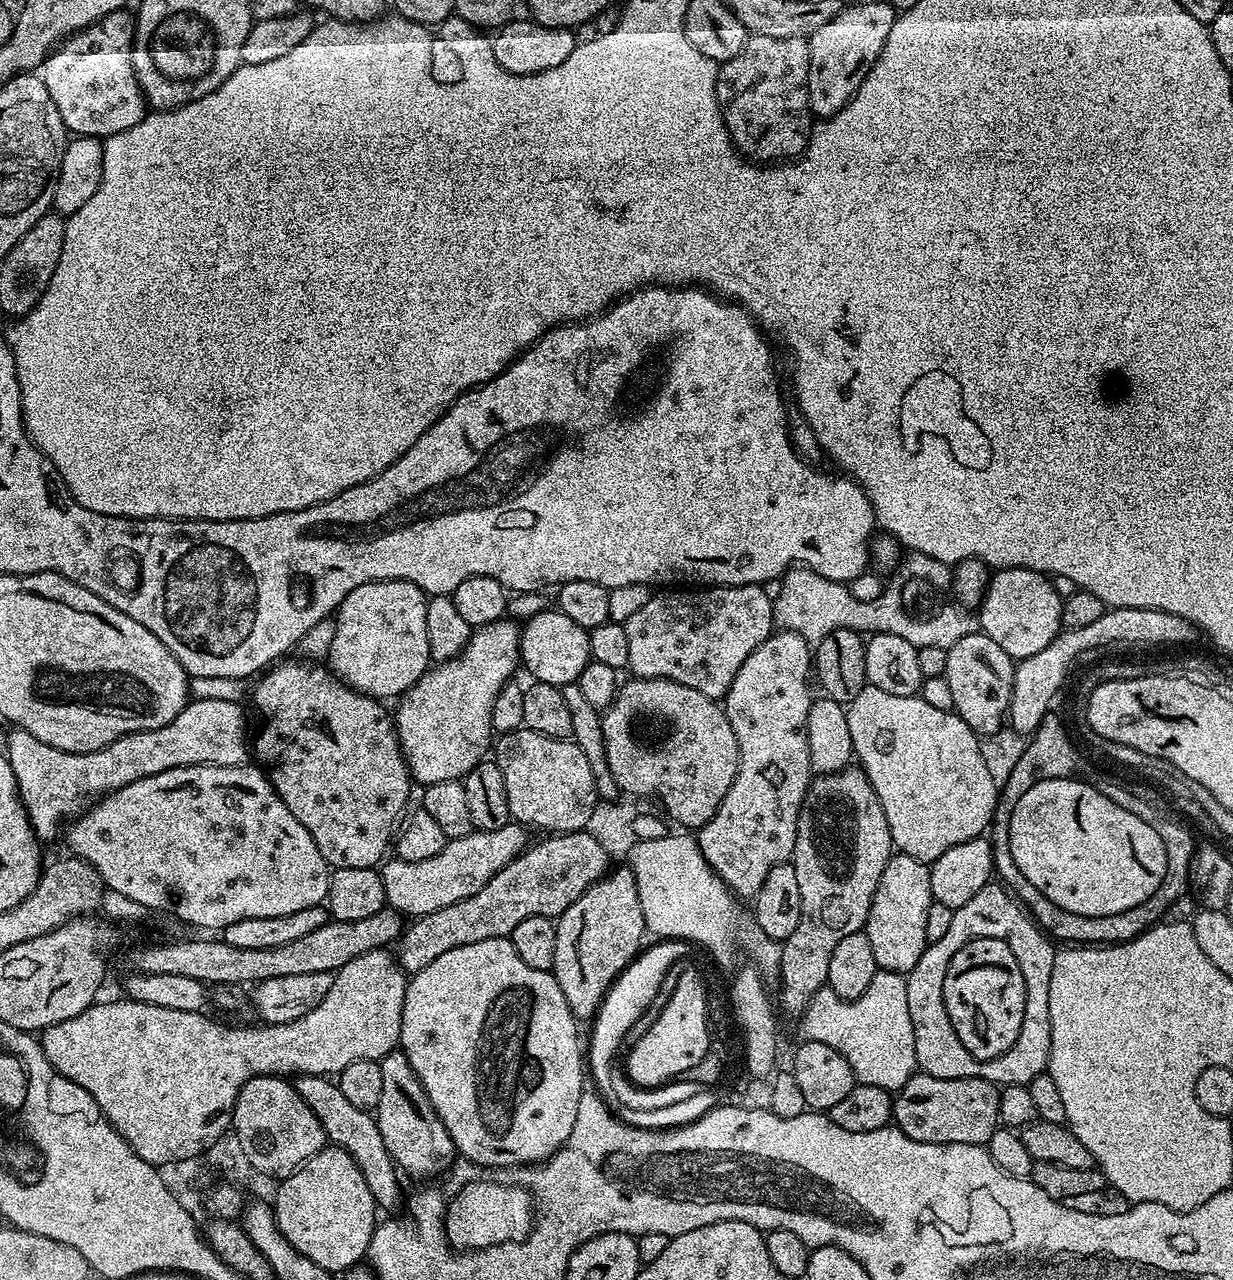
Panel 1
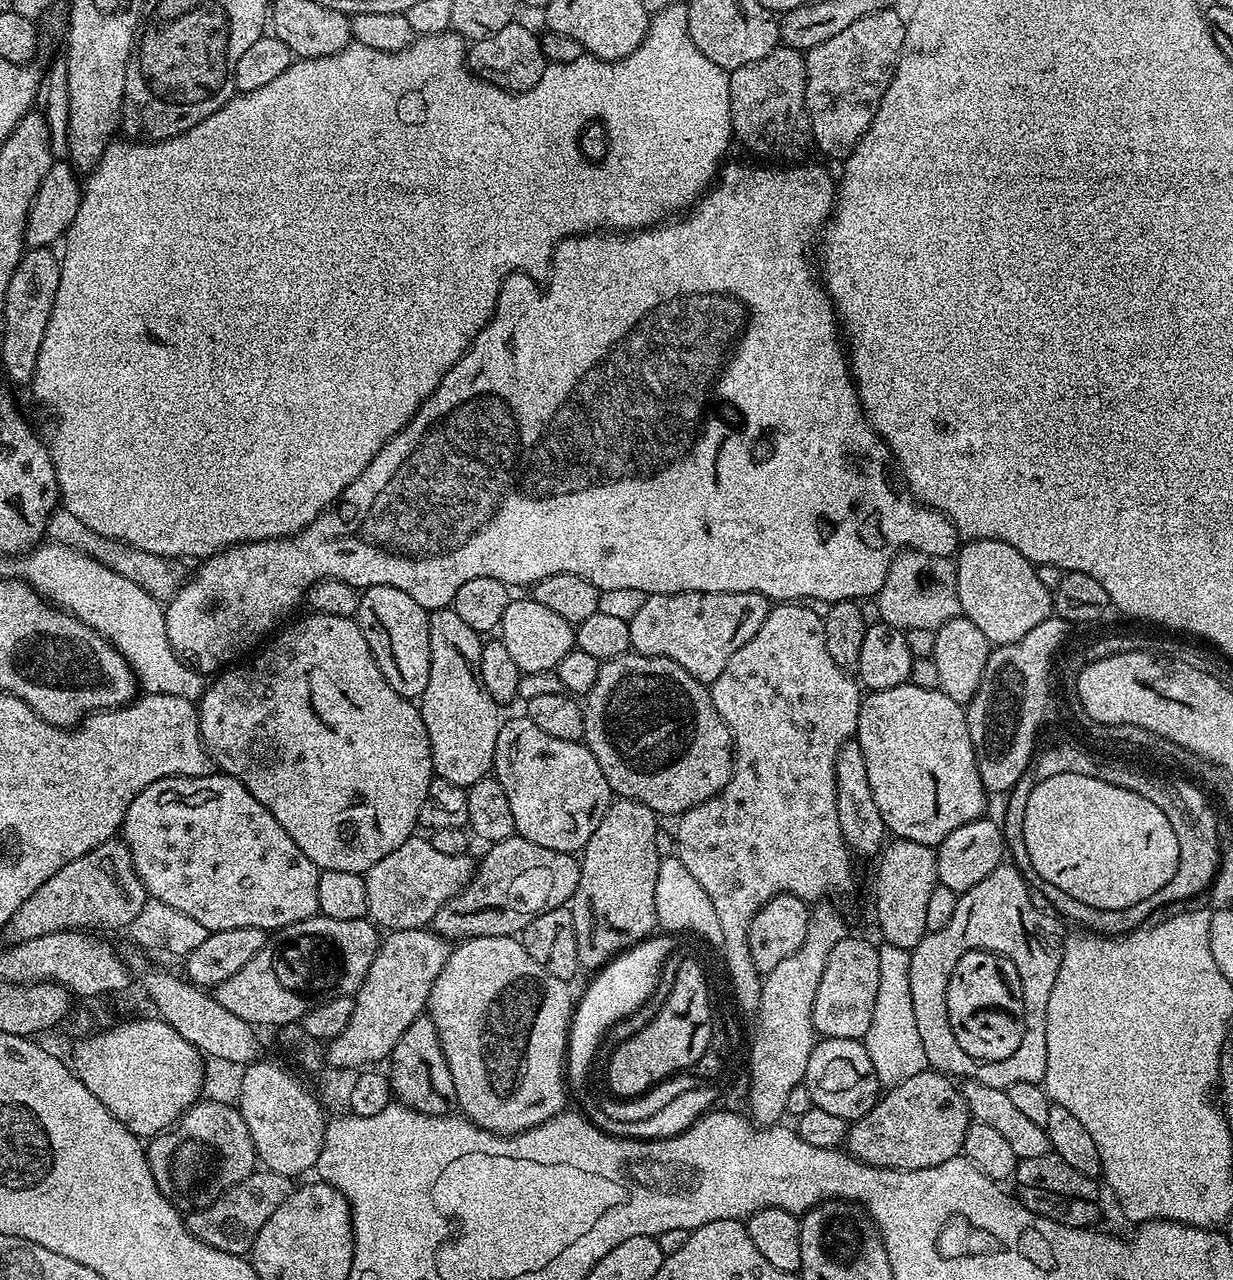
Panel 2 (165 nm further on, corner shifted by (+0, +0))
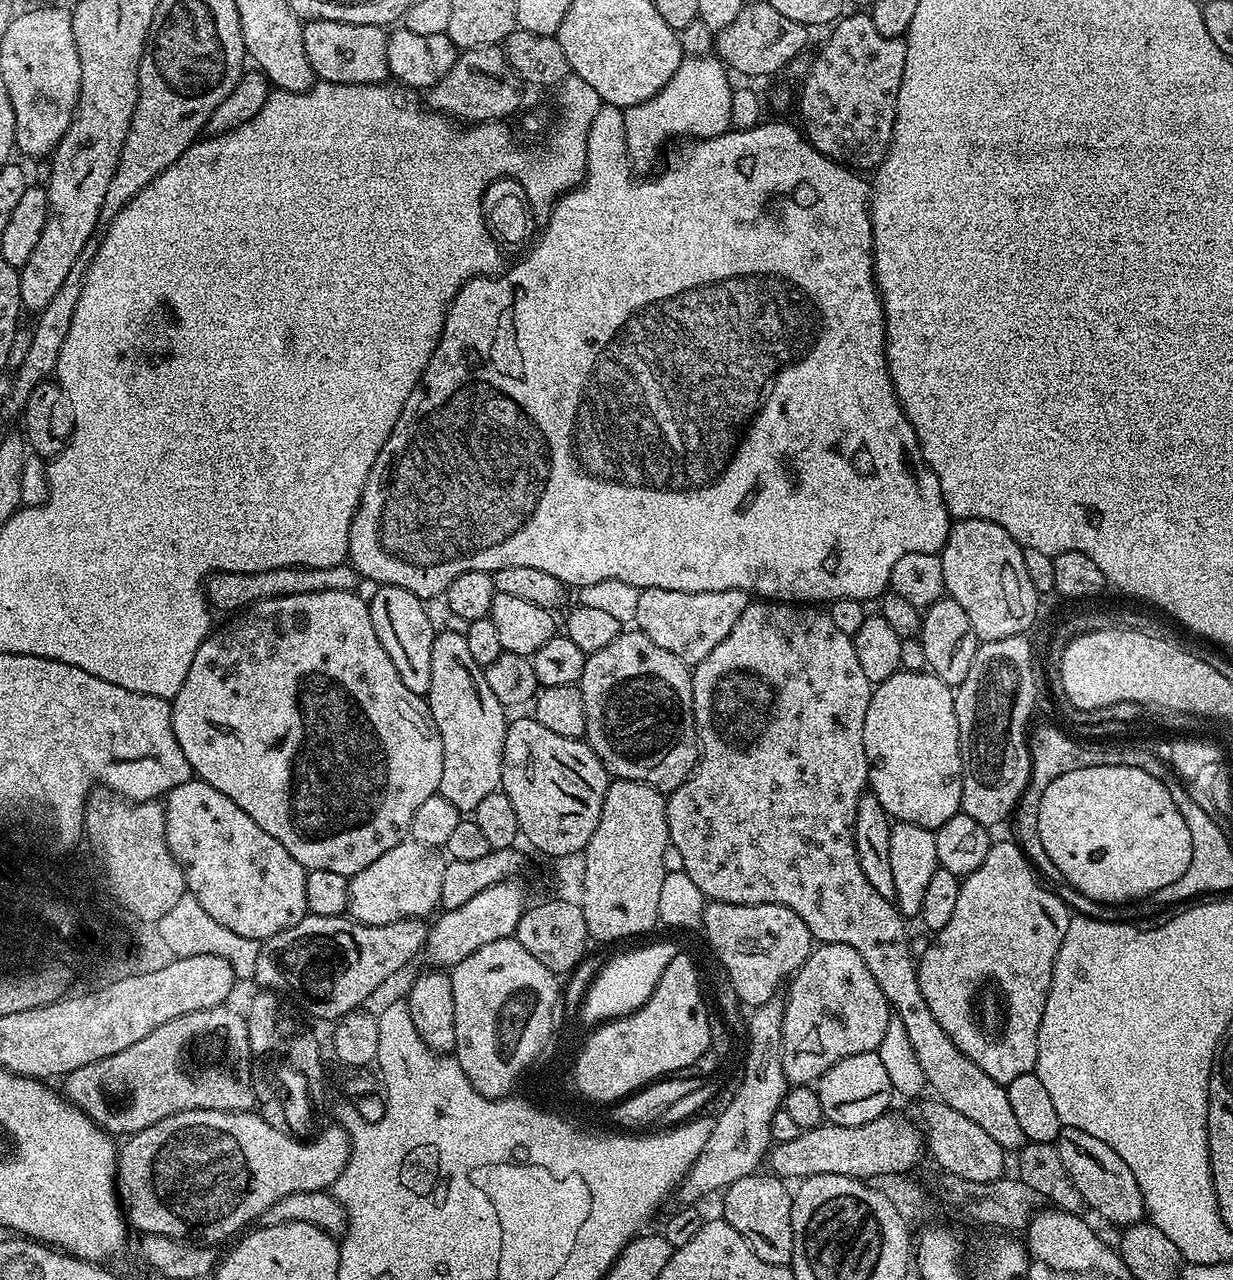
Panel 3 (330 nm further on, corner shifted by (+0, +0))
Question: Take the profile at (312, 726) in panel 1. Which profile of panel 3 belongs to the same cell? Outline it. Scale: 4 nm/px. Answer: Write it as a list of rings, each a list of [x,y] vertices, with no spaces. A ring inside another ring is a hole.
[[[326,589],[324,592],[271,597],[269,600],[258,601],[245,607],[236,616],[238,617],[237,620],[230,621],[225,628],[218,629],[219,627],[217,627],[204,639],[202,646],[198,646],[198,654],[194,654],[194,662],[190,662],[190,674],[186,674],[186,682],[182,682],[178,694],[172,697],[170,701],[174,738],[178,738],[178,746],[182,746],[182,754],[186,754],[186,762],[190,762],[193,773],[199,779],[205,780],[210,786],[214,786],[214,790],[222,790],[222,794],[226,794],[226,798],[230,798],[230,802],[242,806],[242,810],[246,810],[246,814],[250,814],[250,818],[254,818],[254,822],[258,822],[258,826],[262,826],[262,830],[266,830],[266,834],[270,834],[270,838],[282,842],[282,846],[286,846],[286,850],[305,870],[331,870],[333,874],[342,874],[349,878],[357,876],[362,870],[366,870],[366,866],[370,866],[370,862],[382,858],[382,854],[386,854],[386,850],[394,850],[394,846],[398,846],[404,840],[409,839],[410,822],[414,822],[414,813],[422,807],[422,802],[426,802],[426,798],[439,793],[442,770],[444,769],[442,734],[438,734],[438,726],[430,714],[428,701],[425,697],[414,694],[414,690],[410,690],[410,686],[406,686],[406,682],[402,682],[402,674],[398,674],[394,662],[390,662],[390,654],[386,654],[386,650],[382,648],[382,642],[378,642],[378,634],[374,634],[374,626],[368,609],[369,601],[365,597],[363,600],[359,594],[360,592],[356,590]]]

